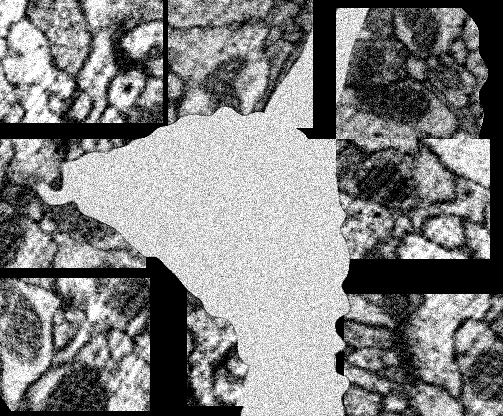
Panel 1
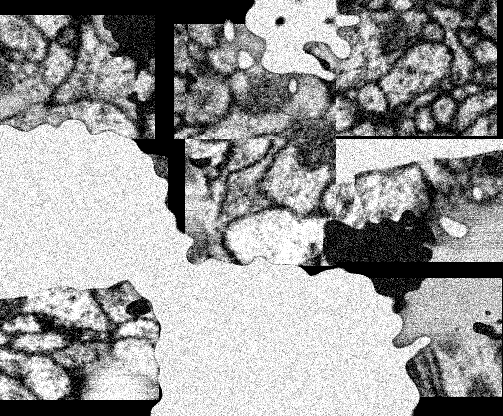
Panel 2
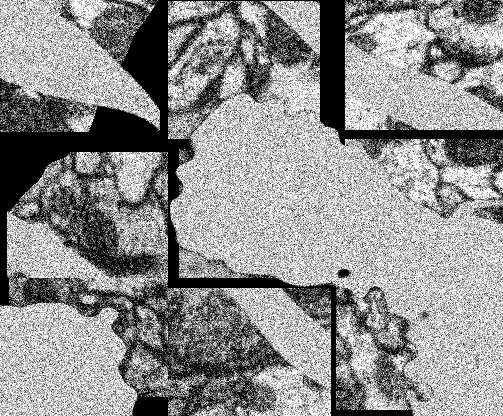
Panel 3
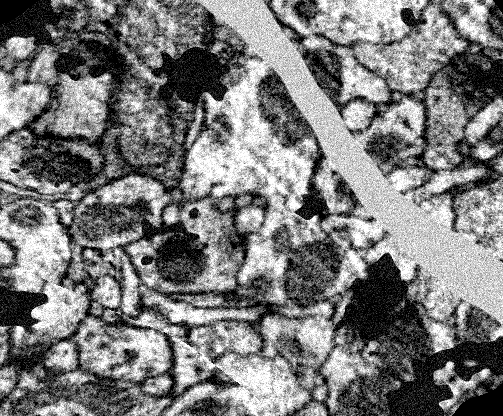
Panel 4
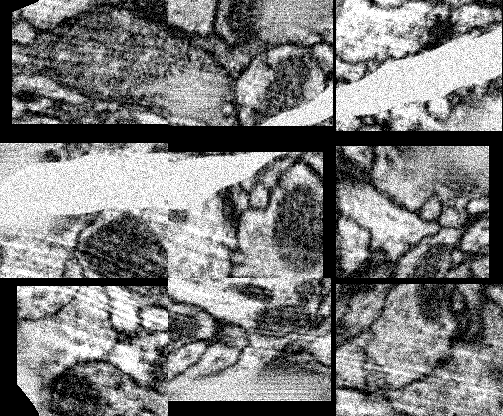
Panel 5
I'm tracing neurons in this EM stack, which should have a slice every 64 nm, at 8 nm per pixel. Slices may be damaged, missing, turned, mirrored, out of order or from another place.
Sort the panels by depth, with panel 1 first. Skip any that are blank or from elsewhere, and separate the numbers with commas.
1, 2, 3, 4, 5

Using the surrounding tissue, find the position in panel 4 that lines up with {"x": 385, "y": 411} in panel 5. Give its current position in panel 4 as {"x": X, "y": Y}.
{"x": 336, "y": 404}

